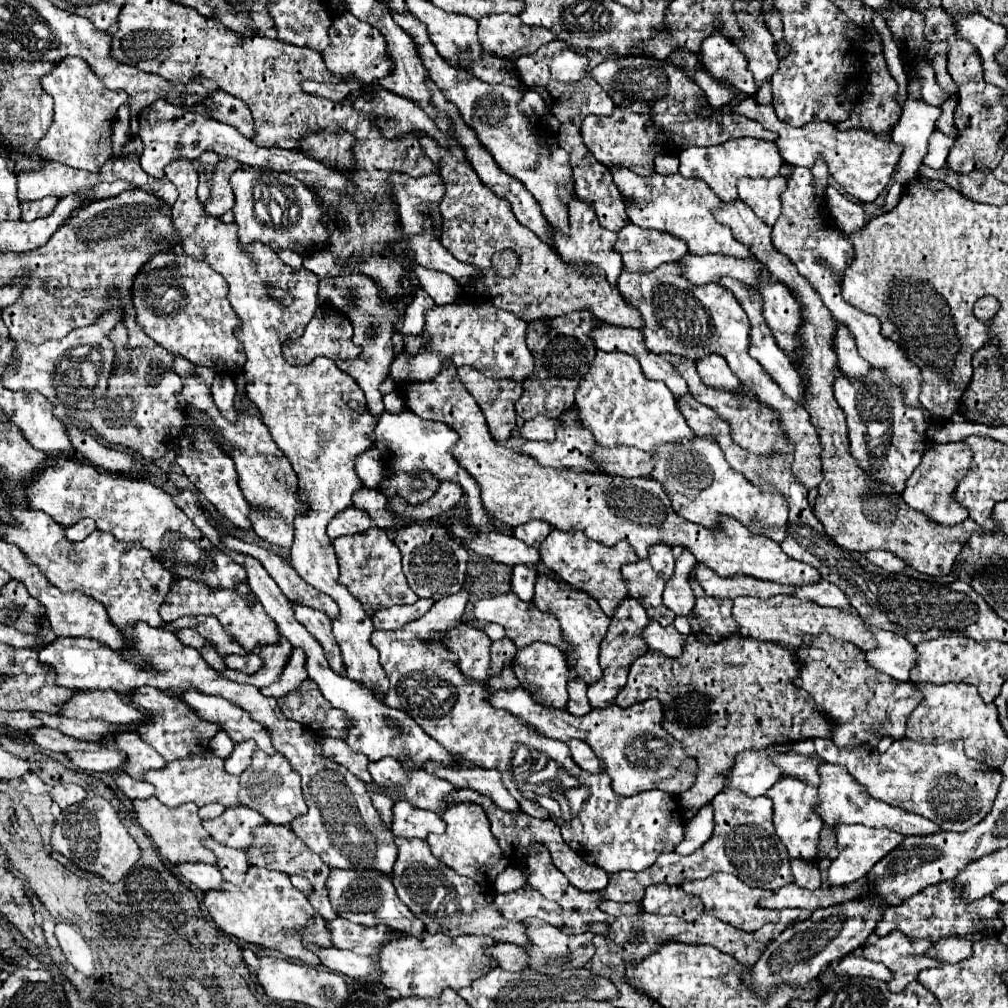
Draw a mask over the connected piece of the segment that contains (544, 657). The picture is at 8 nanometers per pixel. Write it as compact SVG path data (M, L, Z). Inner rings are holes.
M535 643L535 645L519 649L515 655L515 673L519 673L519 681L523 681L523 685L531 685L531 689L527 689L527 691L543 707L563 709L567 705L569 667L567 667L565 655L557 647L547 645L547 643Z

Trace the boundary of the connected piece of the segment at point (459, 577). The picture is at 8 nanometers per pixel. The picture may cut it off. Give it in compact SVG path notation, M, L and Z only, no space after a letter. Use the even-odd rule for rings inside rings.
M437 517L423 525L415 523L405 529L399 529L393 541L403 555L403 571L407 583L419 597L429 597L437 601L441 597L457 593L463 587L467 573L467 557L469 557L467 549L459 539L453 539L449 535L447 527L443 527Z

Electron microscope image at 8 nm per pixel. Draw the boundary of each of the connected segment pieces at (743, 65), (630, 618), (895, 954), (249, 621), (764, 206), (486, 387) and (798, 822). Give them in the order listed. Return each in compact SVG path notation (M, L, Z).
M711 35L703 41L703 65L715 75L729 79L743 93L757 93L753 85L753 75L747 71L747 61L743 53L731 45L729 39L721 35Z
M625 597L617 605L615 615L611 617L611 625L601 641L601 651L599 651L599 665L603 667L603 677L595 685L589 687L589 701L593 707L609 707L613 703L613 699L617 697L617 693L627 683L629 665L647 653L647 645L641 637L641 629L647 623L649 623L649 617L647 617L643 605L639 605L639 601L635 601L633 597Z
M889 933L887 937L867 941L861 947L861 955L891 969L893 979L887 981L887 987L891 993L901 993L911 981L917 979L921 969L939 965L937 959L923 955L929 947L931 941L927 939L911 941L909 937L903 937L903 933Z
M173 579L171 589L161 605L163 621L175 621L187 615L209 615L209 613L213 613L221 621L223 629L227 629L227 633L235 637L235 641L239 641L239 645L243 645L243 649L247 651L259 651L263 645L273 645L275 641L279 641L275 621L263 611L259 603L247 605L247 601L243 601L243 597L239 597L239 593L235 591L209 589L209 585L197 583L193 579Z
M777 175L771 179L741 179L739 181L739 199L755 211L759 219L767 225L773 225L781 213L781 193L787 189L787 179Z
M471 367L457 369L465 389L475 397L485 413L489 433L497 441L511 437L515 429L515 403L523 393L523 383L515 379L491 379Z
M783 779L783 781L777 781L765 795L773 801L775 833L783 841L783 845L787 847L789 859L805 859L805 861L815 859L819 853L819 849L817 849L819 833L823 829L823 819L819 819L817 813L813 811L813 805L817 801L815 799L817 787L805 785L799 779Z

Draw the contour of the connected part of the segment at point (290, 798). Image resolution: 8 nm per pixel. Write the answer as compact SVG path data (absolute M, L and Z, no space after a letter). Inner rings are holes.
M257 749L253 753L251 767L245 769L239 775L239 779L241 779L241 791L239 791L241 803L245 807L263 813L263 817L267 817L269 823L289 823L293 817L307 813L307 805L301 793L301 777L291 769L289 761L281 753L267 755Z

